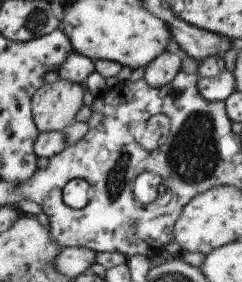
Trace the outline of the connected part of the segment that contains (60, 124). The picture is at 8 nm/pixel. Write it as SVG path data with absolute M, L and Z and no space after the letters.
M60 78L38 90L33 98L33 113L42 133L64 131L74 123L84 106L84 88L78 83Z

